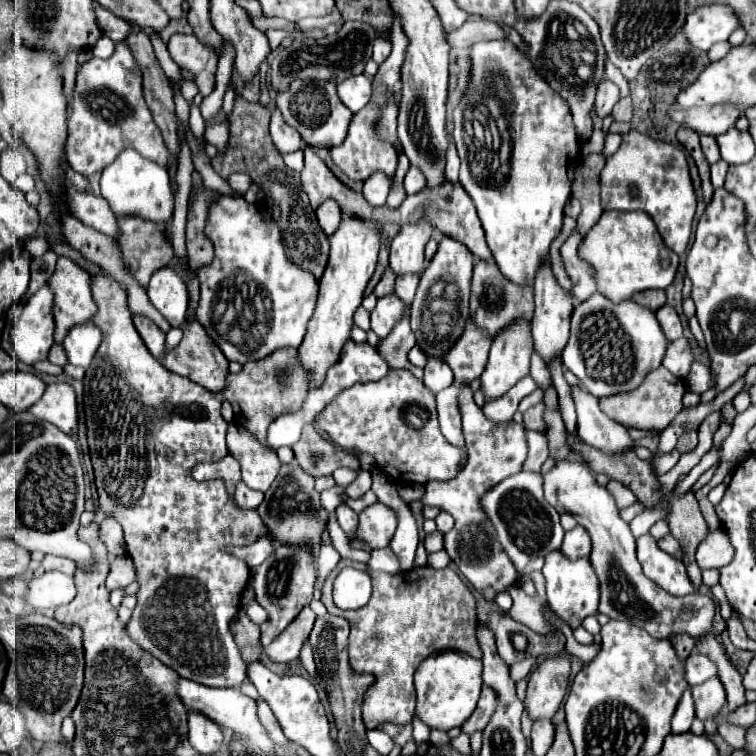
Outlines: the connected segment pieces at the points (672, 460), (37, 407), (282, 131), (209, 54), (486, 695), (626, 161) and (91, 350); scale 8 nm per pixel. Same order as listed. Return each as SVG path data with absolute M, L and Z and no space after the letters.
M678 451L668 453L668 455L662 455L662 457L656 457L656 459L654 459L654 465L656 465L656 469L658 469L658 475L668 473L668 471L678 463L678 459L680 459L680 453L678 453Z
M52 383L46 387L42 399L34 403L30 409L34 417L56 425L60 431L68 435L76 435L78 431L78 415L76 415L76 395L68 383Z
M278 109L272 113L270 137L272 137L272 141L274 141L274 147L276 147L278 153L282 153L282 155L294 153L294 151L302 149L302 139L300 139L300 135L284 123L284 119L282 119L282 115L280 115Z
M176 33L168 41L168 53L180 69L186 69L194 75L194 83L202 97L208 97L214 91L218 59L210 47L204 47L194 35Z
M484 685L482 695L480 695L480 701L478 701L478 707L474 709L472 717L460 727L462 733L472 735L474 731L482 731L482 729L486 727L486 723L490 721L494 709L496 709L496 693L494 693L490 687Z
M628 131L622 135L618 151L608 157L600 175L600 187L604 211L646 211L656 223L664 243L678 255L686 251L696 213L696 195L688 173L688 161L680 149L670 143L654 141L644 133Z
M92 321L76 325L64 339L64 351L68 363L88 369L100 343L102 343L102 331Z

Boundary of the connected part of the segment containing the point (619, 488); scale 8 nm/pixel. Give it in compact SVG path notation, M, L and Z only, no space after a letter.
M610 479L610 483L606 485L606 489L614 495L614 499L616 499L616 503L618 503L620 509L624 509L624 507L628 507L628 505L632 505L632 503L638 501L636 495L628 487L624 487L622 483L618 483L614 479Z

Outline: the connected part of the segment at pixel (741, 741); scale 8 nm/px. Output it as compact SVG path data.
M724 723L718 727L720 736L734 749L743 748L745 745L746 730L742 727Z

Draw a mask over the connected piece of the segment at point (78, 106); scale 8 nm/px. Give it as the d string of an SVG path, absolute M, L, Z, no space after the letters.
M126 41L116 43L116 51L108 59L90 59L76 77L72 113L68 117L68 139L66 139L66 161L70 167L84 177L108 167L116 155L132 147L142 157L152 159L160 165L172 161L162 141L160 129L154 125L150 109L146 109L142 93L142 71L130 53Z

